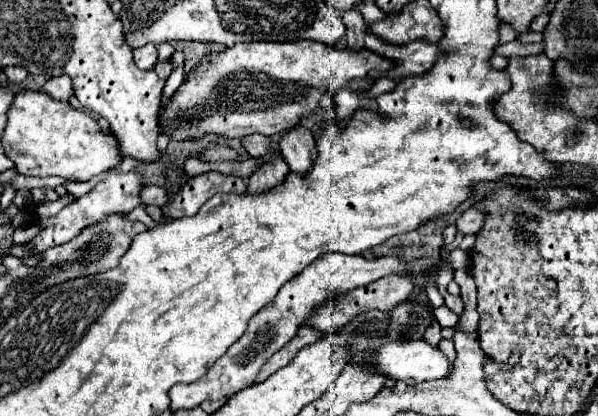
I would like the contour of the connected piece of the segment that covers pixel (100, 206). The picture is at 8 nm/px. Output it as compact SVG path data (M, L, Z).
M133 171L131 173L111 173L109 181L99 181L87 195L83 195L83 197L75 199L71 205L63 207L55 217L37 219L43 225L43 229L33 241L29 241L33 245L33 251L41 253L53 245L61 245L67 239L73 239L75 235L79 235L77 231L83 231L83 227L91 227L95 223L101 223L109 215L133 211L137 205L143 203L141 201L141 189L143 189L143 183L141 183L139 173L133 173Z

